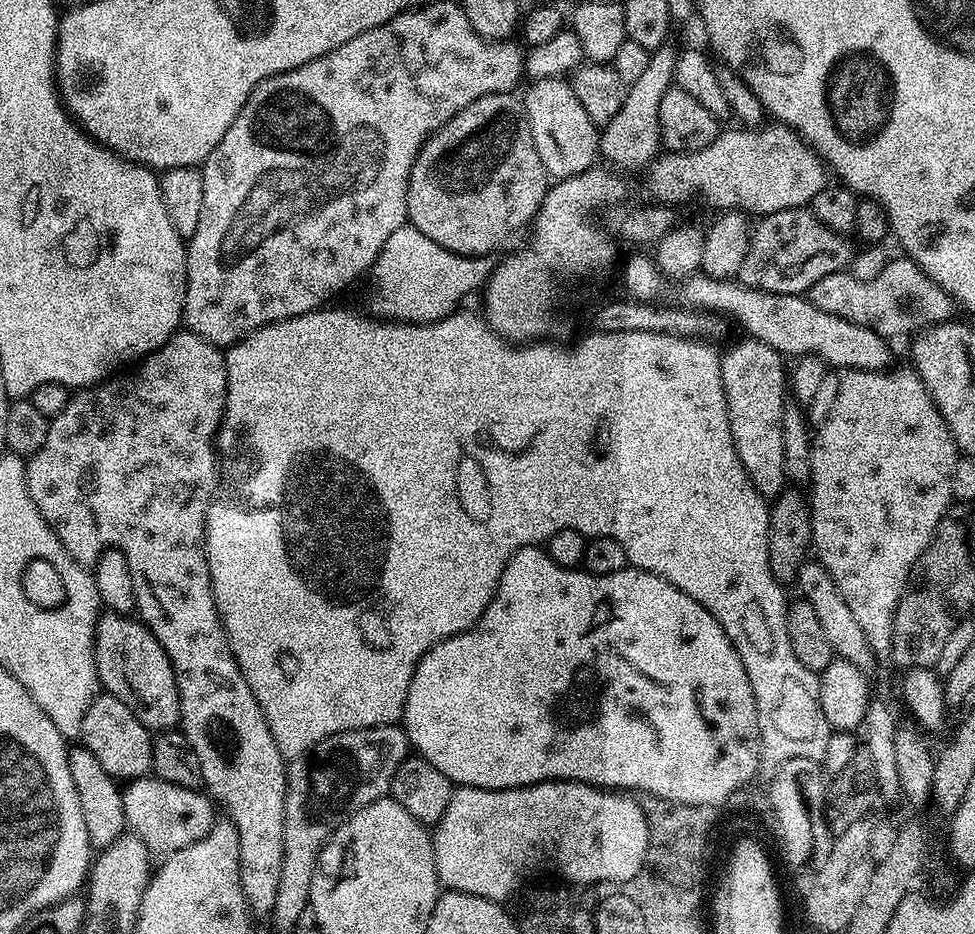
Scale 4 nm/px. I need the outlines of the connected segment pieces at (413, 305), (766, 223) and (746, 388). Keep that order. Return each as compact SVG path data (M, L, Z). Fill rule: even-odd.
M411 226L394 230L370 269L373 313L392 322L433 324L457 311L471 292L483 289L494 267L490 261L454 254Z
M811 207L778 210L763 217L761 224L751 229L746 256L742 258L739 283L747 288L766 290L774 294L798 296L807 293L818 278L845 271L854 255L841 233L822 226Z
M743 339L730 345L728 349L723 349L720 358L730 434L734 438L734 450L738 450L738 458L758 494L765 498L775 498L786 487L782 458L786 360L773 348L766 346L766 342Z

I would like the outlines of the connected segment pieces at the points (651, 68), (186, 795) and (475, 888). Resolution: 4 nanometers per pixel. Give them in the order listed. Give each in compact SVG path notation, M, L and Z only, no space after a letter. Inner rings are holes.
M665 42L660 47L651 49L651 53L650 62L646 62L646 70L638 77L638 82L627 85L628 93L622 102L622 110L618 110L618 114L614 114L614 118L610 118L610 122L603 125L600 132L600 156L603 159L608 159L609 161L605 161L613 169L623 170L625 173L636 172L639 168L640 171L647 169L648 165L656 159L662 148L660 127L658 126L658 105L662 102L662 94L666 94L666 90L673 87L676 78L674 66L676 65L678 48L675 48L672 42Z
M155 774L129 780L122 788L122 810L127 831L142 838L153 854L177 852L206 838L218 819L218 813L212 807L213 801L203 791L166 782Z
M544 780L541 784L527 784L521 788L466 788L457 787L450 798L450 806L446 806L446 814L434 825L431 833L432 849L434 850L434 866L445 889L454 892L474 894L478 898L504 902L504 899L523 882L527 876L535 872L557 872L561 881L572 886L591 886L606 882L626 882L644 868L644 859L648 853L648 823L639 799L631 800L631 795L620 790L609 790L595 784L584 784L581 780Z

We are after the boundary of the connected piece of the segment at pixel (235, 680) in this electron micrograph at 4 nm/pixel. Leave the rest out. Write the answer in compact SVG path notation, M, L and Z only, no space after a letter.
M178 330L169 338L166 344L139 361L138 366L131 369L132 376L116 374L111 378L93 384L90 388L73 391L68 397L66 406L56 416L51 417L46 434L46 442L42 442L42 450L38 450L27 461L28 493L38 506L42 518L58 534L62 546L73 556L79 564L95 565L96 560L104 553L105 548L117 548L126 554L126 562L130 562L130 574L134 574L134 594L136 607L142 623L152 631L154 638L166 650L170 658L170 666L174 670L174 678L178 686L180 699L179 727L184 733L184 739L189 748L198 758L200 779L207 795L213 801L224 803L227 817L238 830L238 850L240 851L240 881L244 901L248 903L248 911L253 917L267 917L274 910L274 897L278 894L278 878L282 878L282 858L284 857L284 819L286 818L286 798L288 792L289 769L284 768L286 758L278 750L274 742L274 734L270 734L270 726L262 714L262 706L258 706L258 698L250 690L246 678L240 673L238 662L228 644L228 637L224 634L224 623L214 602L212 583L210 582L210 566L208 565L208 551L204 545L204 523L208 517L208 505L216 491L218 483L218 448L217 440L220 422L224 418L226 406L226 370L224 369L225 353L209 340L203 340L198 334L187 330Z

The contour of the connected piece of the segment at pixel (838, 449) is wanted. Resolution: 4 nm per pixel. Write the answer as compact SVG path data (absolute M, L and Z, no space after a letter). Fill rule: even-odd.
M893 367L882 372L858 372L848 370L840 376L838 398L834 398L834 406L830 414L815 429L812 441L812 478L810 481L810 503L812 506L812 548L815 559L834 578L834 586L838 586L838 594L842 594L846 606L854 613L866 642L870 642L870 650L875 652L877 661L884 662L892 655L892 639L894 638L894 614L900 601L900 595L908 584L908 575L912 573L912 565L916 563L926 546L932 541L936 527L949 511L948 503L953 503L952 475L958 459L956 440L952 431L946 426L942 414L936 408L936 403L930 398L922 378L915 368Z

